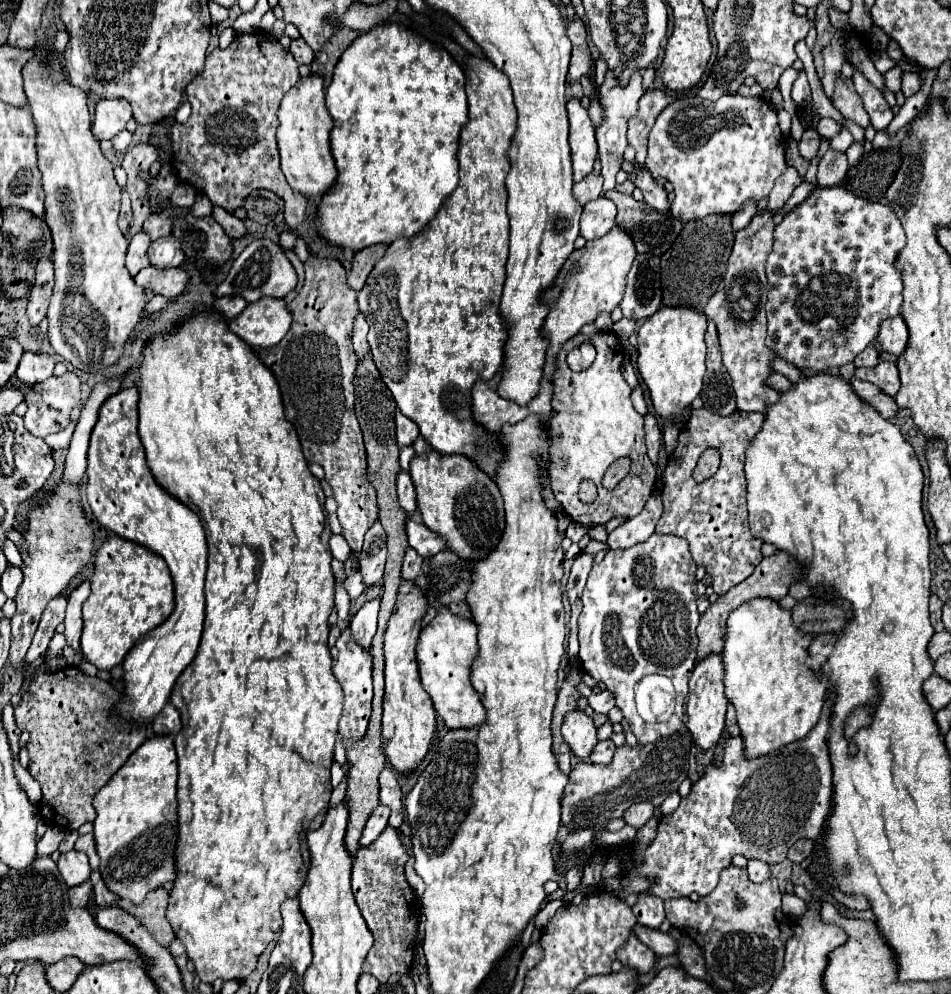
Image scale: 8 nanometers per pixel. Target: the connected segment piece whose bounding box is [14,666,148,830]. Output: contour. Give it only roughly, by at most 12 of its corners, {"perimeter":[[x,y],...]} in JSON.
{"perimeter":[[74,666],[36,676],[14,716],[48,824],[94,794],[148,738]]}

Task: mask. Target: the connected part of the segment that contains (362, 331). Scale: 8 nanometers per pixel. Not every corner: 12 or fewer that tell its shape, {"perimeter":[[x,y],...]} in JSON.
{"perimeter":[[356,316],[352,346],[358,360],[368,354],[368,324]]}

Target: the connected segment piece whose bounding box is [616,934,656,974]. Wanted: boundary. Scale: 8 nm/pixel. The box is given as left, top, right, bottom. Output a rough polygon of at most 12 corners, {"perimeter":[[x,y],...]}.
{"perimeter":[[634,934],[618,948],[622,966],[650,972],[656,954]]}

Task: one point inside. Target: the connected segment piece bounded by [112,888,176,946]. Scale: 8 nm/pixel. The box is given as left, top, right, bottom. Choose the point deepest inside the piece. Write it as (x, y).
(152, 912)

